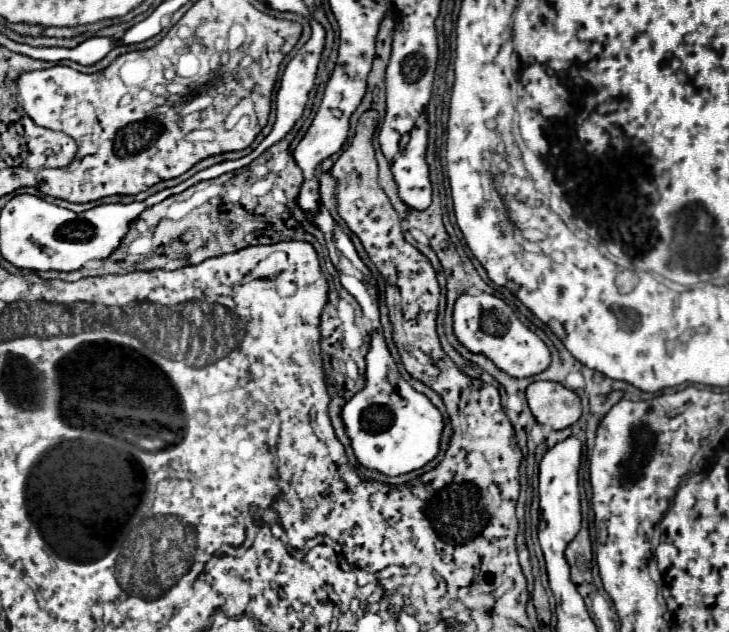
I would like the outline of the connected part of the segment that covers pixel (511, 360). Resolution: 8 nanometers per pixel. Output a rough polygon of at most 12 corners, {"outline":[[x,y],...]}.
{"outline":[[466,292],[454,334],[514,378],[550,366],[548,346],[504,300]]}

